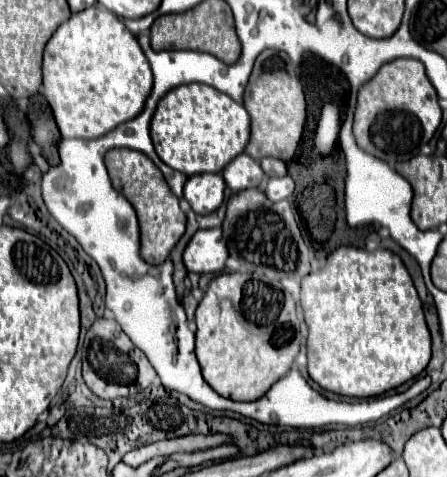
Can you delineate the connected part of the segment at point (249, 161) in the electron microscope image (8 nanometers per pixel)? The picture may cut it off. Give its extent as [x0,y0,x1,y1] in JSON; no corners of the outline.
[222,153,266,191]

